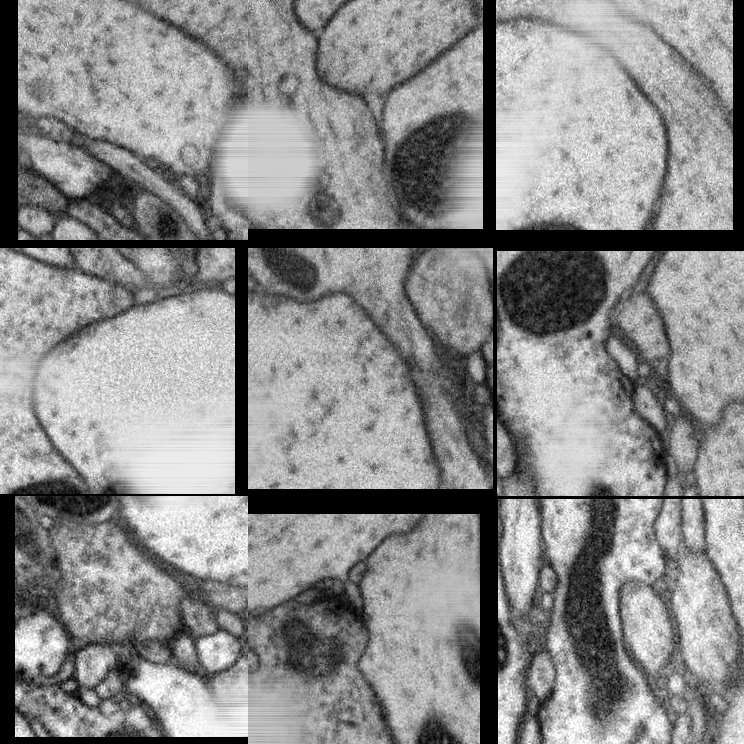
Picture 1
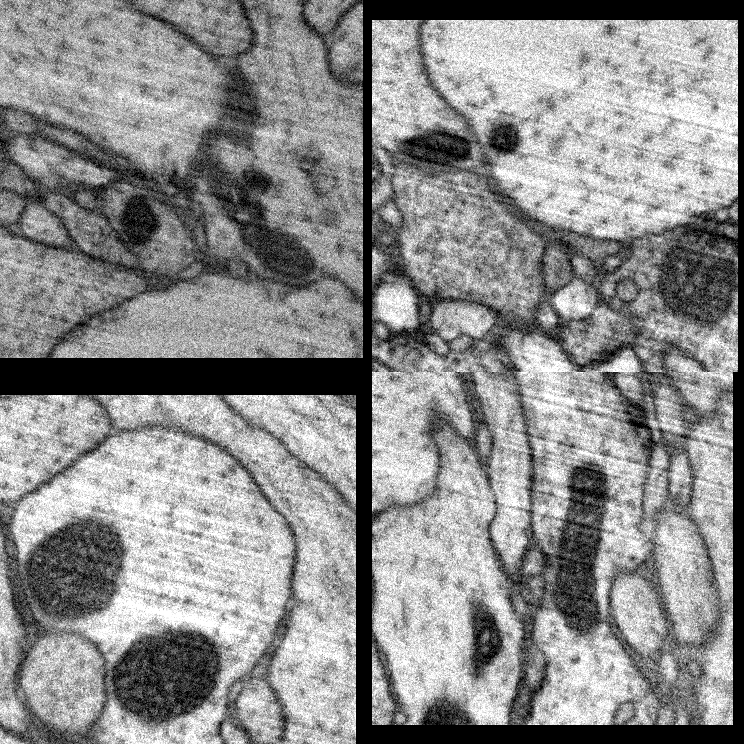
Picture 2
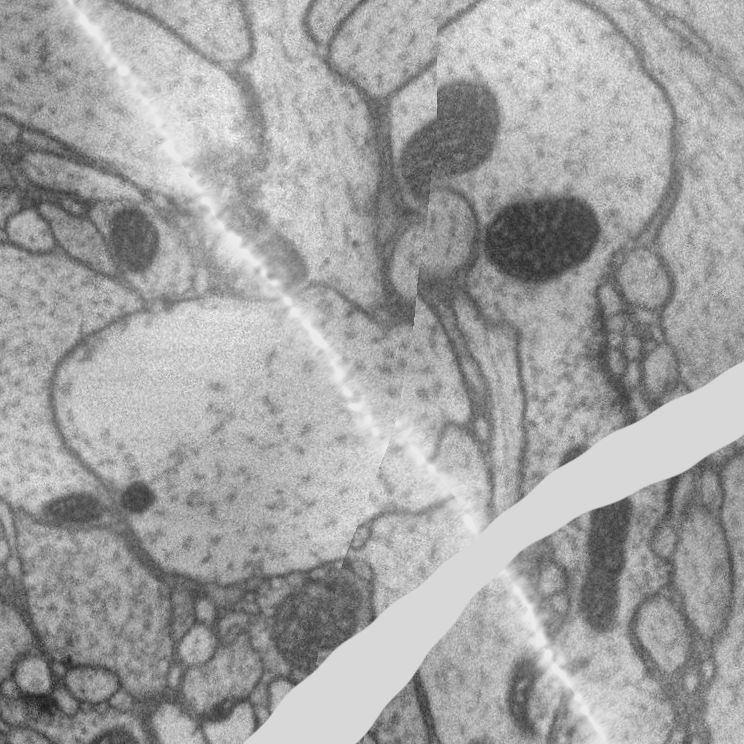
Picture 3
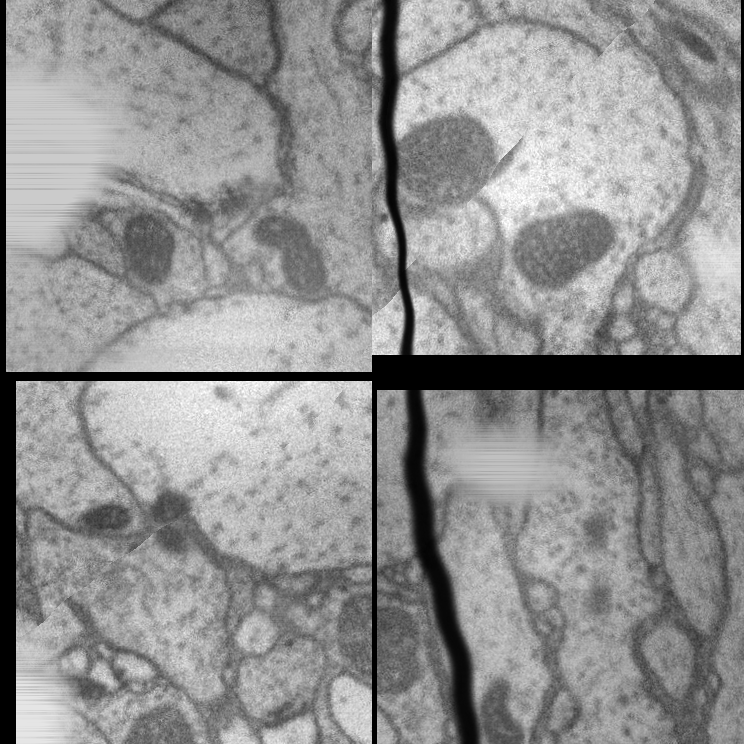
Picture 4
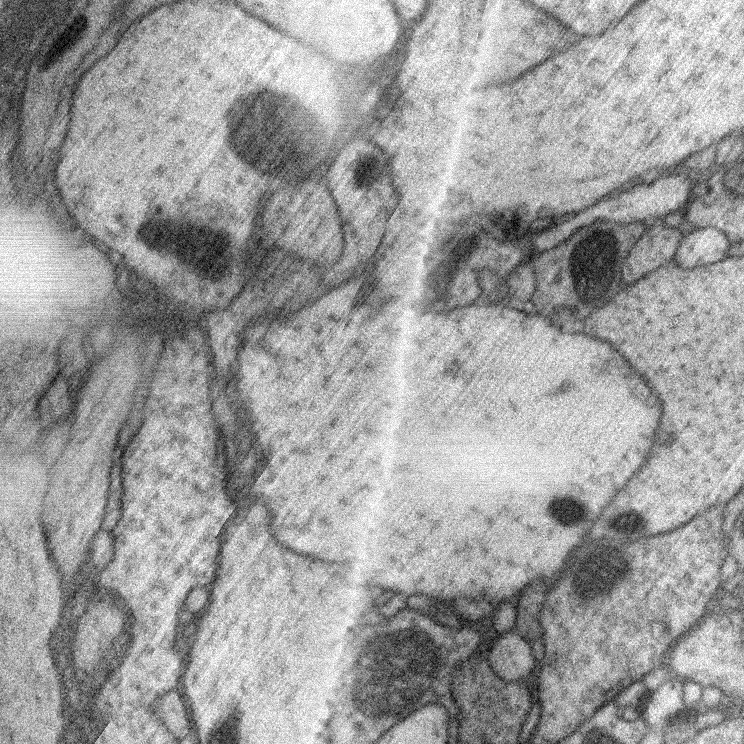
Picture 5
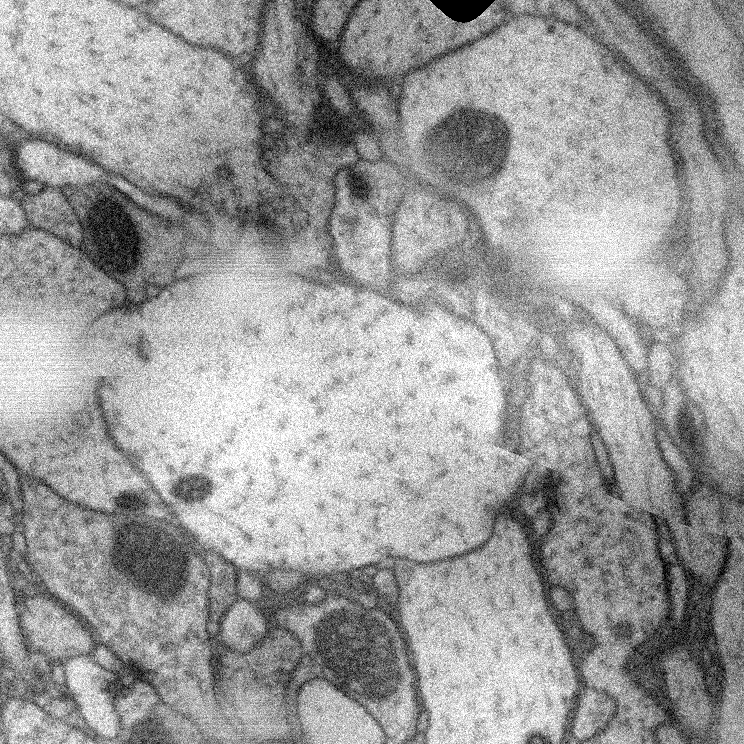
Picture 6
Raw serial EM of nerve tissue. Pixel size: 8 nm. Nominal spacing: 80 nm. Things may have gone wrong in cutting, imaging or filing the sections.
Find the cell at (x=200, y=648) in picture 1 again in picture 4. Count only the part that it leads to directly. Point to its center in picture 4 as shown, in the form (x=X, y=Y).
(x=257, y=634)

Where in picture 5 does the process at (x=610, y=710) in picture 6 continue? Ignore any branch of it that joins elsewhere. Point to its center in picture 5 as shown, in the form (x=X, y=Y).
(x=171, y=707)

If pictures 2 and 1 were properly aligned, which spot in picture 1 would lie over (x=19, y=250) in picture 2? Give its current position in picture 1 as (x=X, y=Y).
(x=16, y=262)

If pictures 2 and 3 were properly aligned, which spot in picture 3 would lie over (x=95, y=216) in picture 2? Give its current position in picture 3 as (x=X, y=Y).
(x=90, y=230)

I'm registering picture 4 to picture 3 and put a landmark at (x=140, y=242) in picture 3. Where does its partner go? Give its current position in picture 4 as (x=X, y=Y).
(x=158, y=248)

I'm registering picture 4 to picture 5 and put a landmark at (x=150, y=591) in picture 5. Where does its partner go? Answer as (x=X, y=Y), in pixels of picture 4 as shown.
(x=614, y=624)

